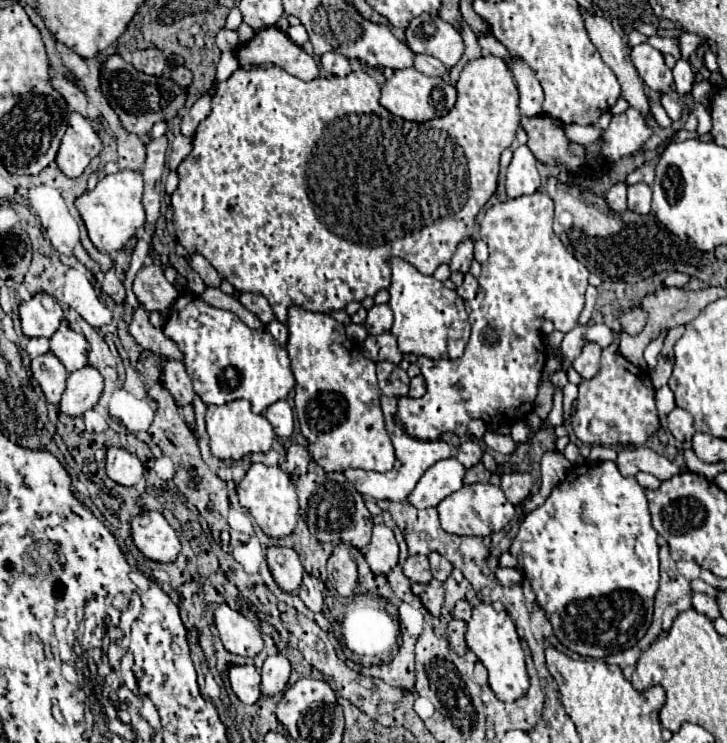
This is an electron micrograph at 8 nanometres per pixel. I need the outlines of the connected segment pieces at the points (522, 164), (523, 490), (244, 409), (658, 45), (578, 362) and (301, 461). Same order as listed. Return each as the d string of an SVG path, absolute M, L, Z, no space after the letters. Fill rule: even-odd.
M516 146L512 162L506 170L506 194L508 198L518 198L532 194L540 188L542 180L536 168L536 158L528 146Z
M512 472L512 474L502 476L500 486L512 504L520 504L524 498L530 496L530 490L534 486L534 478L530 472Z
M234 400L224 406L208 406L206 428L210 436L212 454L220 460L240 460L252 452L268 452L274 440L274 430L270 422L264 416L254 414L250 410L248 400Z
M648 37L647 43L656 48L662 54L672 54L677 60L680 59L680 50L677 42L673 38L668 37Z
M588 342L588 344L584 346L582 354L572 362L574 370L576 370L584 380L588 380L588 378L592 378L592 376L596 376L596 374L598 374L600 352L602 352L602 350L600 350L600 346L598 346L598 344Z
M290 444L290 448L286 450L286 458L284 462L280 464L282 470L290 476L300 476L306 472L308 468L308 462L310 462L310 456L308 456L308 450L298 446L298 444Z

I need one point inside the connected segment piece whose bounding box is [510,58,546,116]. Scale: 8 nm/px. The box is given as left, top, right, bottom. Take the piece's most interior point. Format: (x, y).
(531, 96)

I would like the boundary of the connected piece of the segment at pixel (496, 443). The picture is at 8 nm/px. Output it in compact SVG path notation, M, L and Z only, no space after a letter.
M486 432L484 442L486 442L486 446L490 446L502 454L512 454L516 450L516 442L510 436L502 436L496 432Z

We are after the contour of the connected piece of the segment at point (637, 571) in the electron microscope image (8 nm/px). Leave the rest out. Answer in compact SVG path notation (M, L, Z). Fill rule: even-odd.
M602 462L602 464L580 464L578 470L576 466L566 474L564 482L560 482L552 494L548 496L548 500L532 510L524 522L520 524L520 530L516 534L516 538L512 540L510 546L510 554L518 560L516 570L520 570L532 586L532 592L536 594L536 602L540 604L540 608L546 612L546 618L552 624L554 636L558 638L558 642L562 646L566 646L568 650L580 654L580 656L590 656L590 658L606 658L610 654L620 654L628 648L632 648L648 630L650 622L652 622L652 606L654 606L654 594L658 590L658 544L656 544L656 530L652 528L650 522L650 510L648 510L648 500L644 494L644 488L636 482L634 476L622 476L616 468L614 462Z

